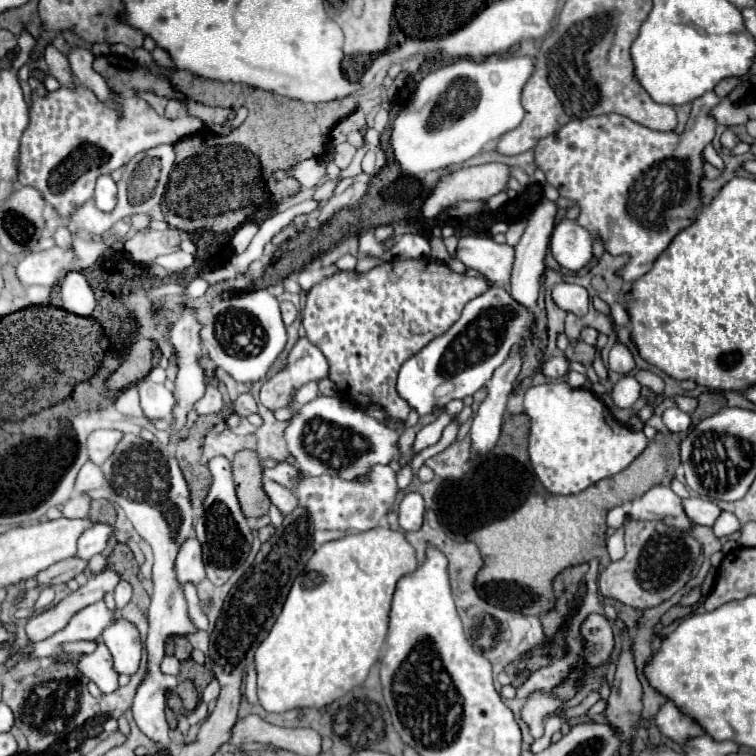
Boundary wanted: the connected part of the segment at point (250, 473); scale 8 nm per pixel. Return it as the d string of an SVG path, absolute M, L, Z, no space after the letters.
M238 451L232 461L236 495L246 517L262 517L268 513L270 499L262 487L262 465L256 451Z

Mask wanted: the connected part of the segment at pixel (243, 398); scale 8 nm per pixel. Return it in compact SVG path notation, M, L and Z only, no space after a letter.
M250 393L240 395L240 397L236 399L234 407L236 407L236 413L238 413L240 417L248 417L250 413L258 413L258 403L254 401L254 397L252 397Z

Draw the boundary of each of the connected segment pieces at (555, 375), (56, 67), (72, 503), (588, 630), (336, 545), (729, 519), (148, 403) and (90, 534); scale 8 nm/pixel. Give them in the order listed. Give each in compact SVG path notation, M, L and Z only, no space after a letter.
M556 355L550 361L542 363L542 373L550 379L564 379L568 371L570 371L570 365L568 365L566 355Z
M48 45L46 51L44 51L44 61L48 63L48 69L50 69L50 75L66 89L74 89L76 87L76 79L74 79L74 73L70 69L70 63L68 63L68 57L64 57L54 45Z
M74 495L64 503L62 515L64 517L84 517L90 513L90 503L92 499L88 495Z
M590 615L584 623L582 623L582 635L586 639L586 651L584 651L584 659L590 665L600 665L604 661L608 661L610 653L612 653L612 627L610 621L602 615Z
M374 527L370 531L362 531L362 533L356 533L356 535L346 535L342 539L324 543L320 549L316 549L312 559L308 561L304 573L296 577L296 581L292 585L292 591L288 593L288 599L286 599L286 603L282 607L282 613L278 615L274 627L270 629L268 637L260 643L260 647L256 649L256 661L254 663L256 663L256 671L258 671L258 701L260 701L260 705L268 713L284 713L284 711L292 711L292 709L324 709L330 703L334 703L336 699L344 697L354 687L360 687L366 681L370 667L378 661L382 645L386 641L390 603L392 603L392 595L396 591L396 585L404 575L410 575L416 569L418 569L418 559L416 559L414 547L404 539L404 535L400 531L392 531L390 527Z
M722 511L712 529L714 529L714 535L720 539L720 537L726 537L726 535L736 533L740 529L740 521L736 519L736 515L732 515L728 511Z
M142 379L138 383L138 391L140 391L142 411L146 413L148 419L166 419L172 415L176 407L176 397L168 387L152 383L150 379Z
M96 523L96 527L90 527L88 531L84 531L84 535L80 535L76 555L88 561L90 557L102 553L114 535L116 535L116 527L106 523Z

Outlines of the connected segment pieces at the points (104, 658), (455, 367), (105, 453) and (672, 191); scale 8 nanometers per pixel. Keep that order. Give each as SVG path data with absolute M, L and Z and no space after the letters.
M98 643L98 649L90 655L84 655L78 661L78 671L98 685L102 693L114 693L118 689L118 673L112 665L112 655L104 643Z
M490 283L486 293L478 295L466 303L460 319L444 335L432 339L420 353L410 357L402 365L402 369L398 373L400 397L406 399L408 405L414 407L422 417L422 415L428 415L432 411L432 407L436 407L436 405L446 405L452 399L473 396L478 389L482 389L492 379L494 371L510 357L510 349L514 345L520 345L524 349L532 343L532 339L534 339L532 325L534 325L532 311L526 309L522 303L518 303L516 299L512 299L508 289L496 287Z
M112 429L94 431L88 437L88 455L90 455L90 461L94 461L96 465L102 465L114 453L114 449L122 441L122 437L124 437L124 433L112 431Z
M704 93L700 99L694 99L684 133L652 131L624 115L608 113L572 119L558 133L540 139L540 143L534 147L534 165L546 175L546 181L562 197L578 203L580 215L576 223L584 227L592 239L600 239L606 253L630 257L630 261L618 271L626 283L634 283L644 273L648 273L658 255L674 241L674 237L696 221L702 205L702 193L698 185L704 177L702 151L716 135L718 123L712 117L712 107L718 103L720 99L716 93Z

